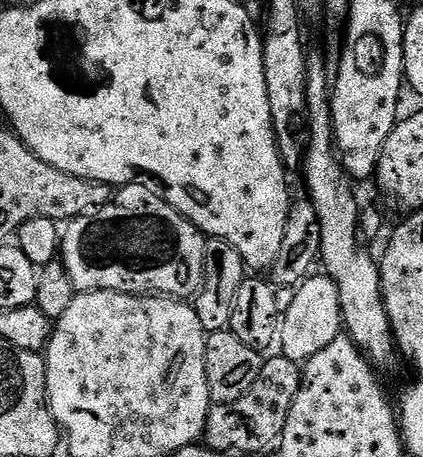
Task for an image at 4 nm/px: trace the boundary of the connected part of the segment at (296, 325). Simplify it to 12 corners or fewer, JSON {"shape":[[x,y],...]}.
{"shape":[[324,274],[296,289],[281,355],[308,360],[340,335],[340,295]]}

